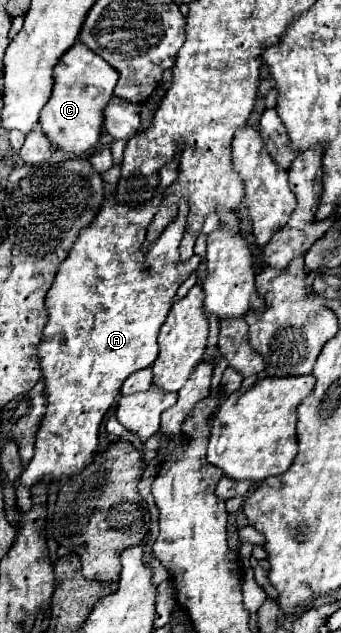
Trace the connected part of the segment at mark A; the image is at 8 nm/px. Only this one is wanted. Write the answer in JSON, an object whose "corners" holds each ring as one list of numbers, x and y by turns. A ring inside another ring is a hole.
{"corners":[[160,190,150,200,148,206,138,208,136,212,118,204,114,198,104,200,98,212,98,220,82,228,76,244,68,252,70,256,62,262,58,276,46,294,48,322,42,330,42,340,38,344,38,362,46,384,44,394,48,398,48,404,46,404,46,414,36,432,34,456,26,466,26,470,22,472,22,480,16,486,16,506,22,512,28,512,32,506,30,488,36,482,42,482,46,478,52,482,60,478,74,478,78,472,82,472,82,468,86,468,86,464,90,464,90,460,94,460,100,444,98,430,104,414,120,394,124,380,130,374,152,366,152,362,156,360,158,356,156,338,172,306,176,290,200,264,198,255,193,255,186,262,180,262,178,258,178,244,184,234,186,208,188,208,184,200,180,202,178,218,166,226,162,236,150,248,142,250,146,228,152,222,152,216,158,212,158,208,160,208]]}

